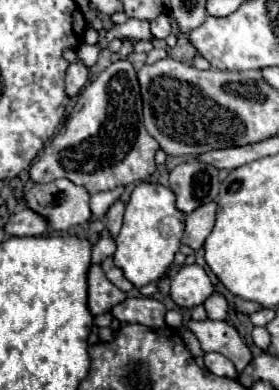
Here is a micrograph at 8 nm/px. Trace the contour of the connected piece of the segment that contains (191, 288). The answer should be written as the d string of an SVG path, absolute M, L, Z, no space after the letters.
M199 264L181 266L181 270L171 278L171 298L181 308L193 308L205 302L213 292L209 276Z

